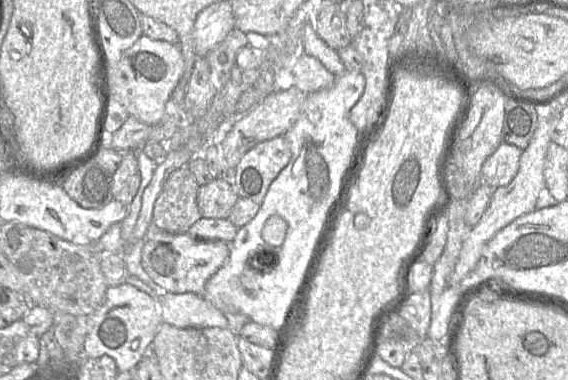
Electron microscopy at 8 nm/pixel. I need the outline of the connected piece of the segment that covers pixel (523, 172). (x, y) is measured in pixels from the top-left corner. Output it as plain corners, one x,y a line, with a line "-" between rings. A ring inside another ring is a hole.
548,106
543,109
542,112
539,112
539,123
534,132
534,135
530,141
529,146
523,150
522,156
520,159
520,167
514,179
507,185
503,187
498,187
495,189
492,196
491,202
481,217
480,221
471,228
470,232
467,235
466,240
462,245
458,261
455,266
455,271
453,273
453,281
462,282
463,279
474,270
476,267
485,245
504,227
509,225
518,217
530,213
535,210
536,202
539,197
541,190
546,187
546,181
544,177
544,165
546,159
546,153
548,146
551,143
551,106

